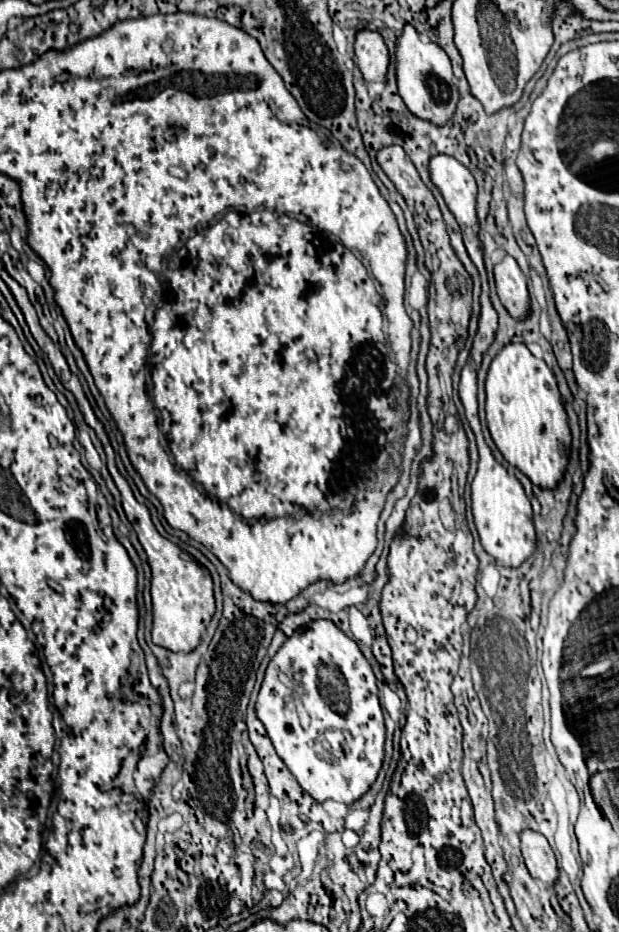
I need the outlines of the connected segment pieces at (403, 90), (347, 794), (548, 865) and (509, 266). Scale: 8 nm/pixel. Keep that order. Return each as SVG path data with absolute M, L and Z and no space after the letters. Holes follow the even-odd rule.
M411 24L403 28L403 34L397 40L397 86L409 112L421 120L445 126L455 114L459 90L451 72L451 62L435 42L421 42L419 32Z
M313 620L305 632L295 632L287 638L267 666L255 708L279 758L297 778L299 786L317 802L335 800L349 806L375 782L385 756L385 722L377 698L375 674L355 640L345 636L331 620ZM293 660L301 660L301 684L295 680L297 668ZM321 664L337 664L345 676L345 684L349 686L349 712L345 716L339 716L325 706L319 696L317 670ZM293 688L303 688L307 724L301 722L297 710L299 696Z
M525 830L521 834L521 850L523 850L523 858L531 876L553 886L559 878L559 868L547 838L539 832Z
M505 256L505 260L495 266L495 284L499 300L515 320L525 320L531 316L527 278L515 258Z

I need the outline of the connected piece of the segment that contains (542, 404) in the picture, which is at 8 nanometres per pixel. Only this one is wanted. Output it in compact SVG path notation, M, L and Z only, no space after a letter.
M507 344L491 362L485 390L487 426L503 458L519 468L535 486L553 490L569 462L571 430L555 376L545 360L535 358L525 344Z

